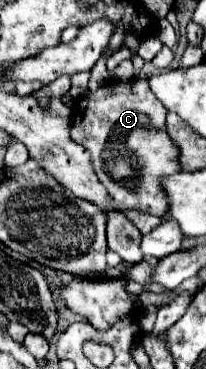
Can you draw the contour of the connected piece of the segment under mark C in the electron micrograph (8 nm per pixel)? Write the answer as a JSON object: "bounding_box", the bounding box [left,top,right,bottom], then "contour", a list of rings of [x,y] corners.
{"bounding_box":[72,78,182,218],"contour":[[[136,78],[124,84],[108,82],[96,92],[88,92],[86,96],[82,96],[76,104],[76,114],[72,116],[72,136],[76,136],[74,140],[92,154],[92,166],[100,182],[108,188],[114,204],[124,208],[136,208],[158,218],[166,216],[166,192],[162,192],[162,176],[182,172],[182,168],[178,168],[178,146],[174,144],[174,140],[170,140],[166,132],[168,110],[152,94],[148,80]]]}

